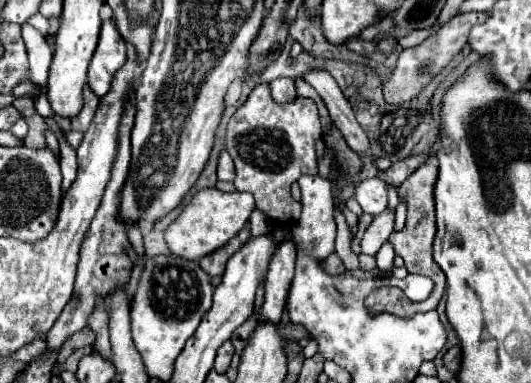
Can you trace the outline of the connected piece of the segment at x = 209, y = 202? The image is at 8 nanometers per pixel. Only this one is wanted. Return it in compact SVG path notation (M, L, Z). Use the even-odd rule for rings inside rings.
M218 188L198 190L180 216L166 228L166 244L174 256L186 260L200 260L216 248L224 246L248 222L254 210L254 198L248 192L220 192Z

